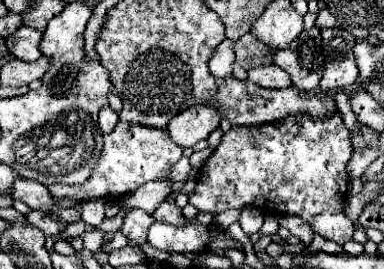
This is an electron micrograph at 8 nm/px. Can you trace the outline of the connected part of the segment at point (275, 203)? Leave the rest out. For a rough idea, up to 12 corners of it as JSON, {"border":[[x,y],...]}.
{"border":[[340,113],[232,127],[190,203],[298,215],[346,243]]}

